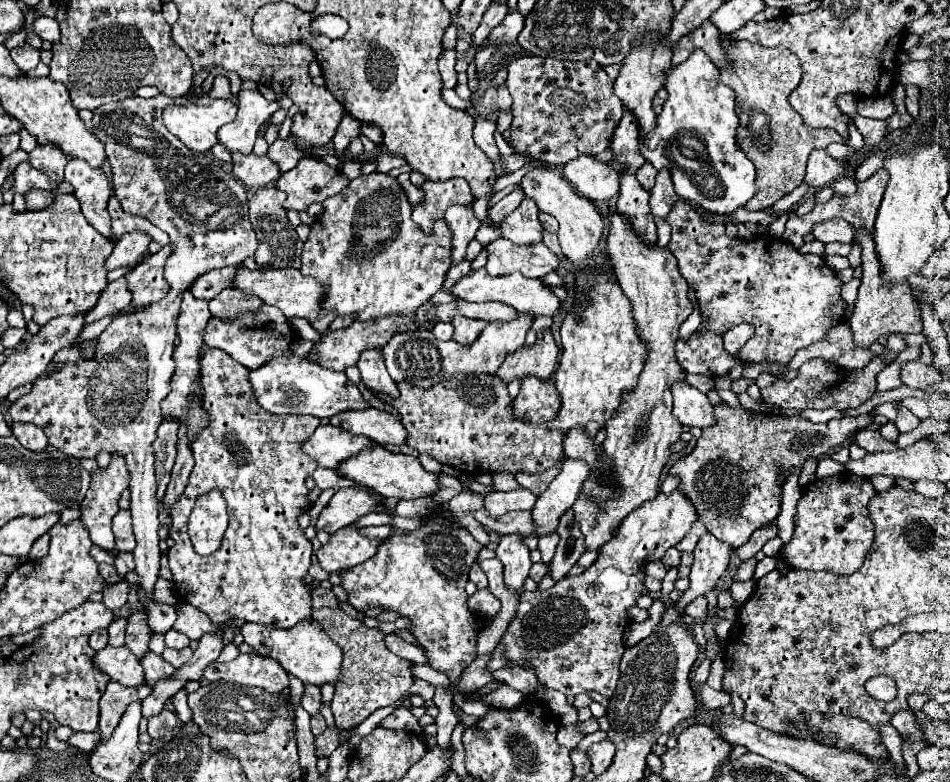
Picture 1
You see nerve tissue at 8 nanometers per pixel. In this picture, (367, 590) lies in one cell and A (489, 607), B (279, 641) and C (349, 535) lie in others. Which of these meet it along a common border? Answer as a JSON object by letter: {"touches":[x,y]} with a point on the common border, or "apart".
{"A":{"touches":[472,612]},"B":"apart","C":{"touches":[369,559]}}

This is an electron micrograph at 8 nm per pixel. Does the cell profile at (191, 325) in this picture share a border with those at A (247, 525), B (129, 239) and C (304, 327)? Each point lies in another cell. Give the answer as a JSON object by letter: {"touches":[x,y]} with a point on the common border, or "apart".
{"A":{"touches":[201,402]},"B":"apart","C":"apart"}

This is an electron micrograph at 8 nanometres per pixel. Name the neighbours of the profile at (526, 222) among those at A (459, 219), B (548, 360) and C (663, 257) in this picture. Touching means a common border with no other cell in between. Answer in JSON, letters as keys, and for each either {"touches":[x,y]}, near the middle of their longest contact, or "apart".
{"A":"apart","B":"apart","C":"apart"}

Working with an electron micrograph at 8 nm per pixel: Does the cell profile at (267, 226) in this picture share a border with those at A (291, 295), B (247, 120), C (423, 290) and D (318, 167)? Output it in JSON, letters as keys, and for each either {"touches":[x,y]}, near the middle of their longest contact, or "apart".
{"A":{"touches":[279,268]},"B":"apart","C":{"touches":[301,255]},"D":{"touches":[285,198]}}

